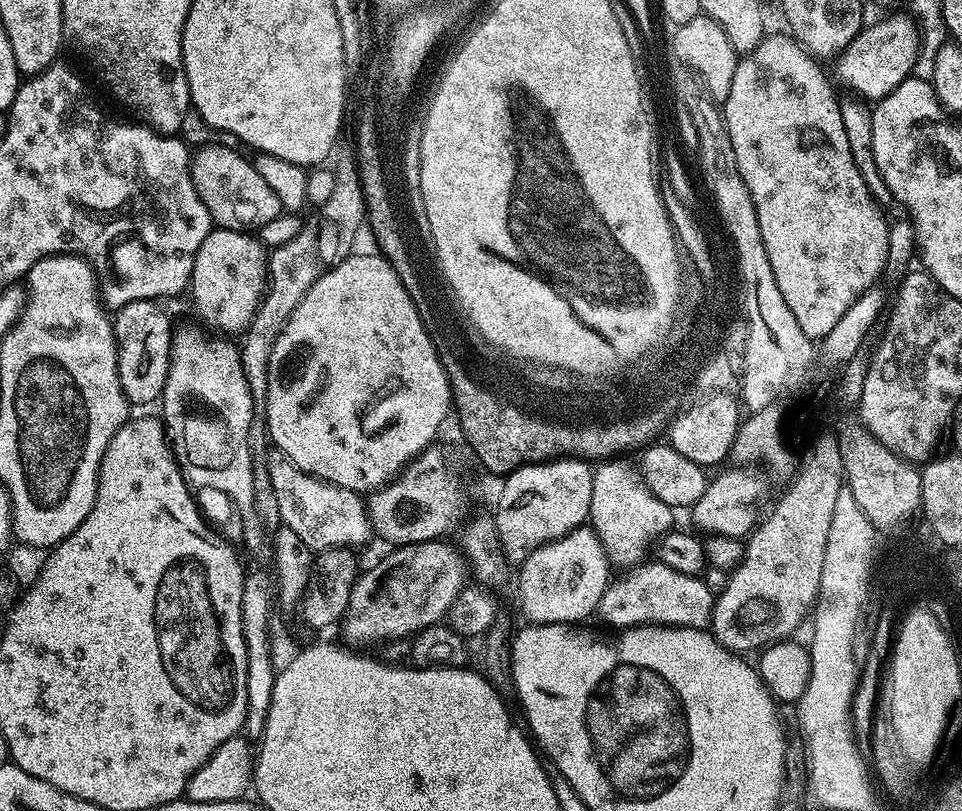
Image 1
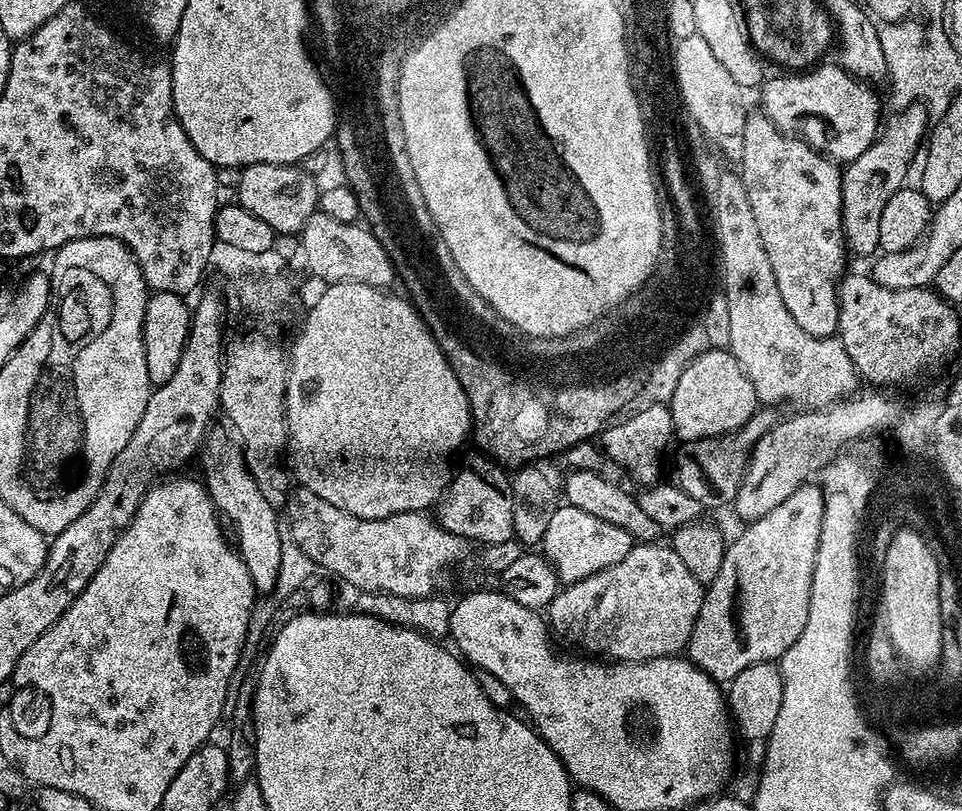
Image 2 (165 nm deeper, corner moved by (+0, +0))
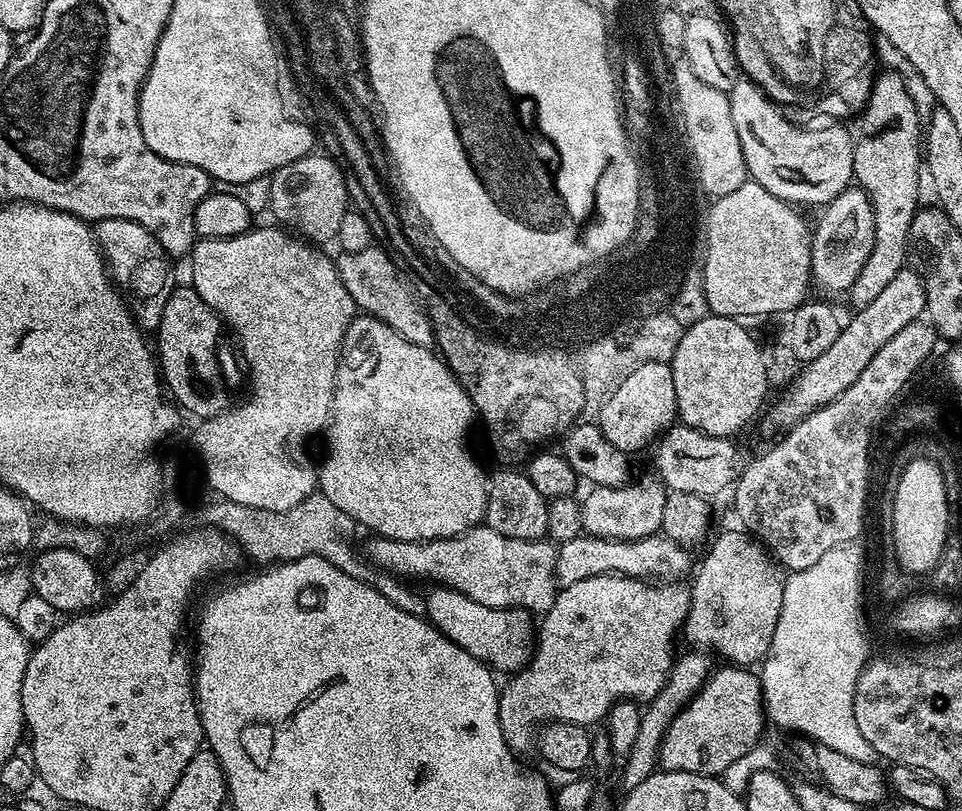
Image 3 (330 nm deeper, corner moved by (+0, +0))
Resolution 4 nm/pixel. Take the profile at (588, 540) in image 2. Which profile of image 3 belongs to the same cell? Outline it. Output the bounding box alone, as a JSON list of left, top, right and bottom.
[579,478,666,540]

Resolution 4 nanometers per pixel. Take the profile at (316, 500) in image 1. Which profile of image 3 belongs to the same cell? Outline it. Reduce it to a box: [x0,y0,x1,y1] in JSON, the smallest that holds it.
[368,526,558,614]

